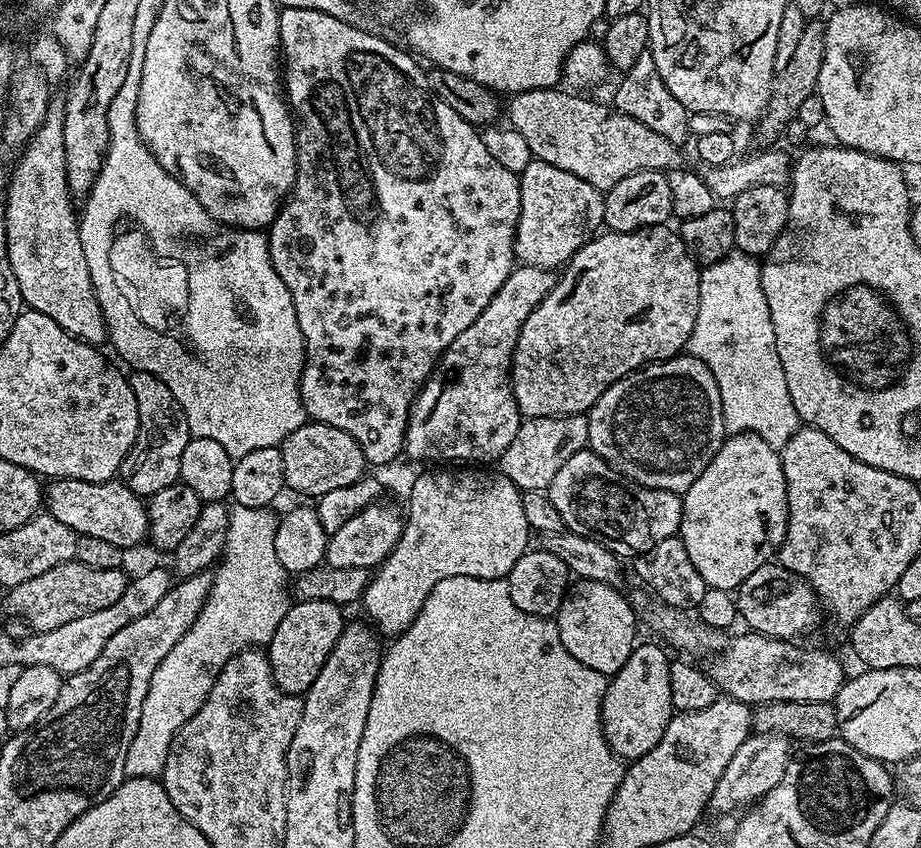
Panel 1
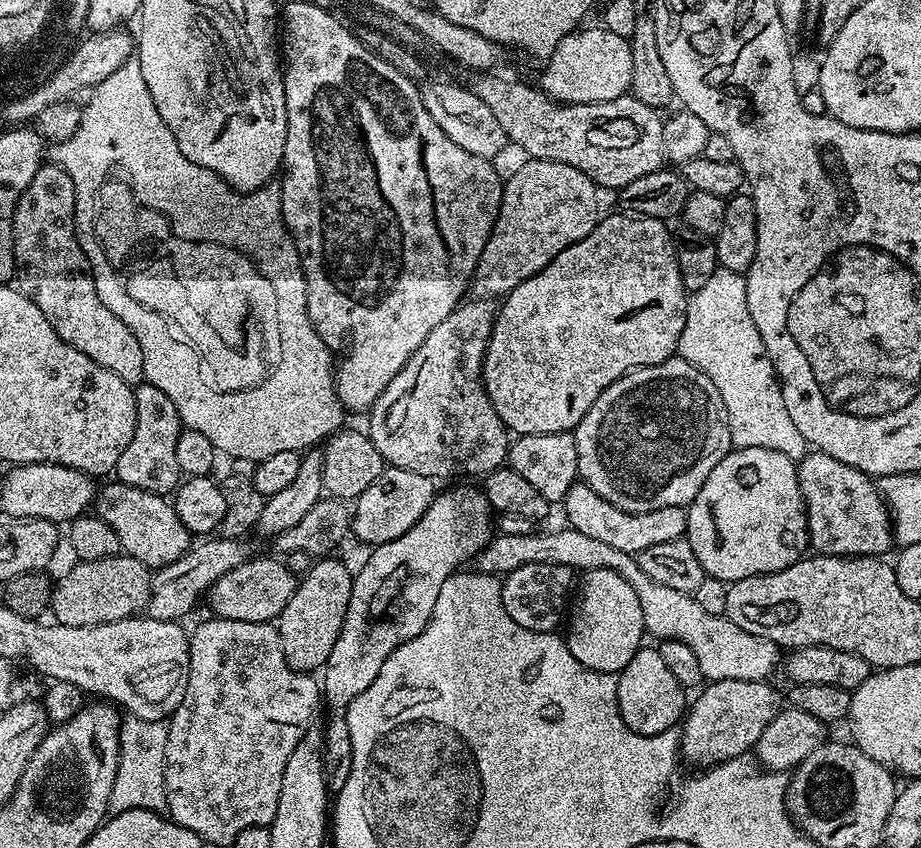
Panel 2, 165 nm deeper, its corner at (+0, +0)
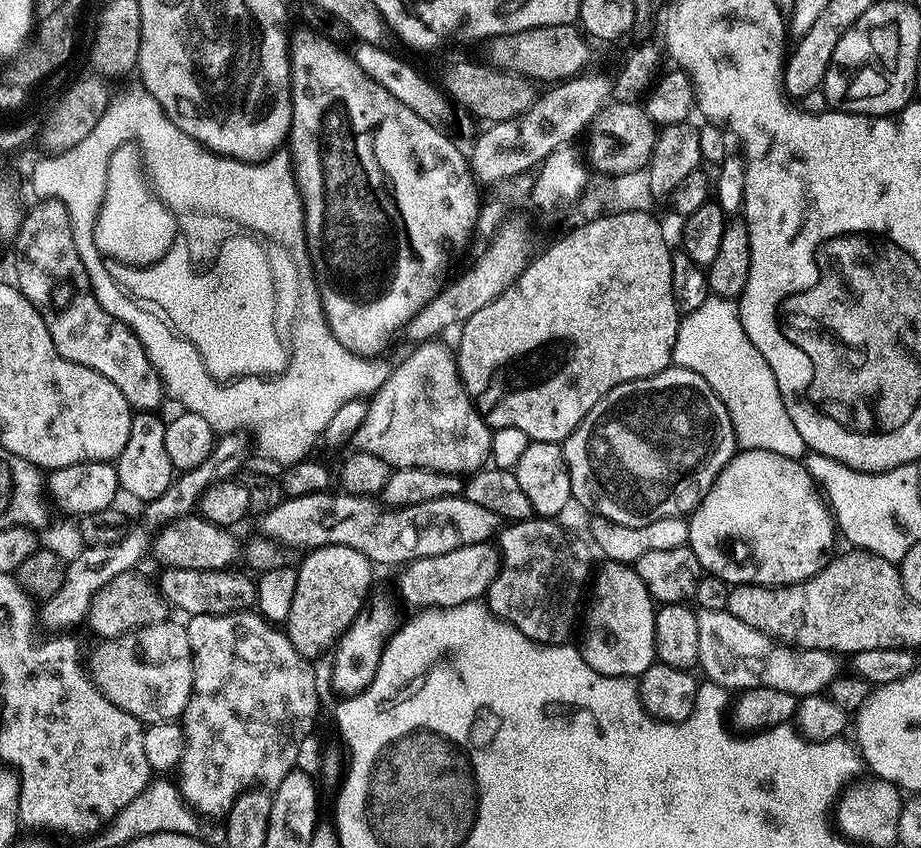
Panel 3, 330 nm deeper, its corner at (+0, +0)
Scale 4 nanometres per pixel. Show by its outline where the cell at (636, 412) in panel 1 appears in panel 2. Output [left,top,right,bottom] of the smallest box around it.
[574,358,733,512]

